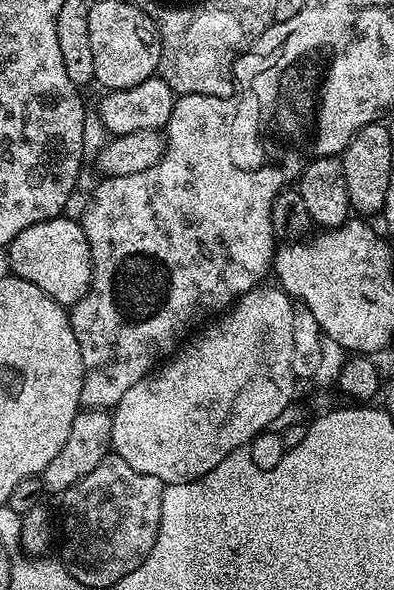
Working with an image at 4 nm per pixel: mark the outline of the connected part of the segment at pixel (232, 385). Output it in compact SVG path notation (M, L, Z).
M256 287L235 300L229 311L214 322L219 324L211 323L203 336L191 339L177 355L155 367L126 391L112 409L113 455L124 458L140 474L160 478L165 485L183 484L216 470L228 454L246 448L254 437L269 429L266 427L289 406L294 396L292 314L296 304L281 288L266 287Z

